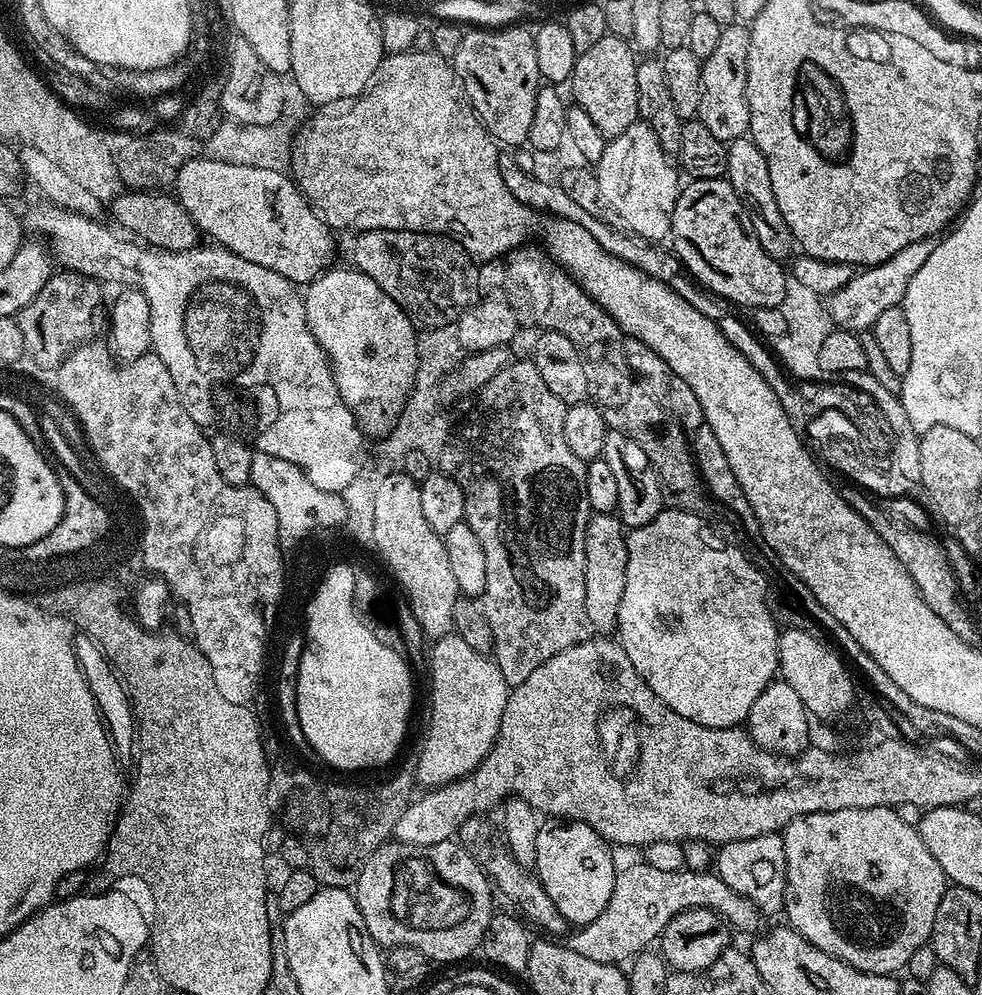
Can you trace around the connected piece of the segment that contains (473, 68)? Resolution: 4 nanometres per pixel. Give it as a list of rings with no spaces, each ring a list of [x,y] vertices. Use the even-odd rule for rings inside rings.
[[[503,26],[495,30],[477,27],[465,31],[462,42],[458,42],[456,55],[450,60],[465,96],[484,123],[484,129],[500,146],[527,145],[533,123],[535,98],[542,87],[535,38],[531,31],[518,27]]]

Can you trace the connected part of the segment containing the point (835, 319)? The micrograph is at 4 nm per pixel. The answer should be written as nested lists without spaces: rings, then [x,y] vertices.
[[[927,236],[918,242],[910,242],[906,250],[894,254],[886,262],[873,264],[857,271],[848,279],[846,286],[839,288],[835,294],[827,297],[826,315],[837,329],[847,330],[854,333],[861,333],[871,329],[874,322],[886,310],[899,308],[903,305],[906,286],[910,286],[910,278],[918,274],[920,267],[934,254],[938,243],[936,236]]]

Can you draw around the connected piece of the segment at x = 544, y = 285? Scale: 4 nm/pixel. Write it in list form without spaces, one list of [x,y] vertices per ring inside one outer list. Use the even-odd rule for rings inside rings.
[[[525,246],[498,259],[479,265],[479,288],[483,293],[501,295],[515,309],[517,319],[534,330],[540,330],[540,308],[552,308],[552,271],[558,267],[539,247]]]

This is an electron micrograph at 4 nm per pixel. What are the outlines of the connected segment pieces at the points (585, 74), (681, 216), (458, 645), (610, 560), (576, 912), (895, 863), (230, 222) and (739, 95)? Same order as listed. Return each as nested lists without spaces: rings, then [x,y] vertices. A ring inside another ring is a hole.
[[[611,34],[598,38],[590,50],[579,53],[573,66],[570,87],[575,107],[586,110],[594,126],[606,138],[622,134],[638,120],[637,53],[625,37]]]
[[[726,178],[689,179],[681,187],[672,215],[670,248],[680,260],[683,271],[697,285],[705,284],[710,291],[717,292],[722,299],[729,300],[732,304],[741,304],[749,310],[779,308],[786,298],[789,273],[781,261],[775,260],[773,256],[766,254],[766,250],[762,250],[758,234],[754,234],[752,219],[748,217],[748,211],[745,210],[738,194],[734,194],[734,186],[730,186]]]
[[[455,634],[439,637],[431,645],[432,717],[424,736],[424,749],[415,761],[415,783],[425,789],[442,788],[469,776],[494,746],[510,691],[502,670],[491,655],[471,648]]]
[[[610,512],[589,515],[584,549],[586,550],[586,618],[593,633],[608,638],[617,631],[622,590],[626,590],[628,537],[619,515]]]
[[[577,820],[553,824],[553,828],[541,827],[538,834],[534,872],[546,894],[550,894],[550,902],[558,906],[569,925],[583,926],[594,922],[610,902],[618,864],[612,861],[613,849],[608,841],[590,826]]]
[[[859,808],[858,810],[834,810],[833,812],[819,812],[806,814],[790,821],[783,829],[784,845],[786,846],[786,890],[784,891],[783,915],[788,915],[787,923],[802,938],[806,938],[818,950],[838,958],[842,963],[879,976],[891,976],[907,969],[910,954],[918,950],[923,944],[929,943],[934,930],[934,914],[938,914],[938,902],[942,902],[942,894],[946,887],[946,877],[942,866],[934,862],[934,854],[926,850],[926,842],[922,842],[919,831],[915,827],[905,824],[896,813],[895,808]]]
[[[209,158],[186,162],[174,185],[174,195],[209,241],[228,248],[246,262],[258,262],[291,284],[307,286],[333,267],[333,229],[308,205],[291,175],[278,169],[230,165]]]
[[[733,22],[721,27],[718,46],[700,65],[702,86],[698,119],[710,129],[714,138],[725,142],[749,135],[750,106],[746,94],[746,62],[749,58],[750,31],[743,23]]]

